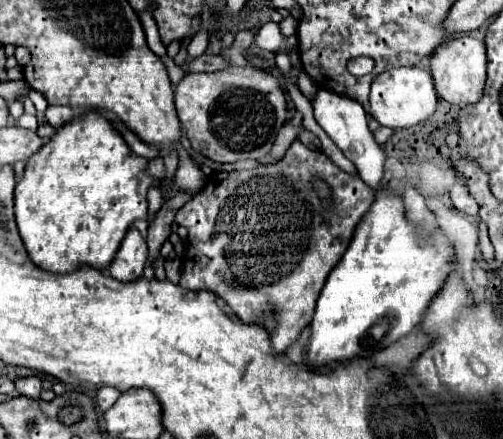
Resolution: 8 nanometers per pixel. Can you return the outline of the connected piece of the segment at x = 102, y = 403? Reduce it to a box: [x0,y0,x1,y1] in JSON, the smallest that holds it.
[95,387,119,411]

